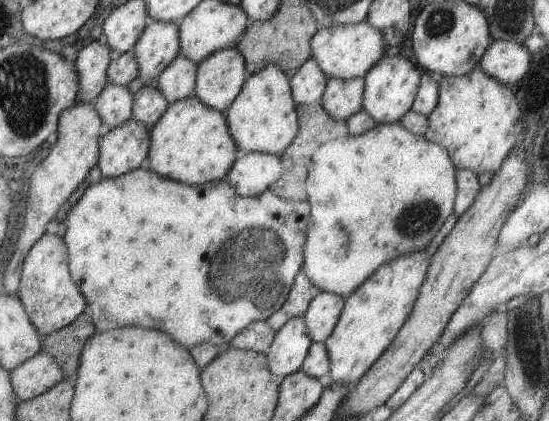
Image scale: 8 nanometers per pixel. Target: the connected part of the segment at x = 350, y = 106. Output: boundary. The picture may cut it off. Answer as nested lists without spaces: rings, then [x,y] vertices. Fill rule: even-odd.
[[[364,77],[342,80],[328,78],[322,98],[323,109],[336,120],[346,120],[362,109]]]

